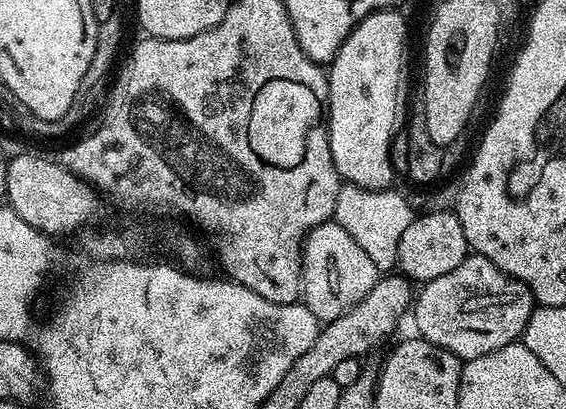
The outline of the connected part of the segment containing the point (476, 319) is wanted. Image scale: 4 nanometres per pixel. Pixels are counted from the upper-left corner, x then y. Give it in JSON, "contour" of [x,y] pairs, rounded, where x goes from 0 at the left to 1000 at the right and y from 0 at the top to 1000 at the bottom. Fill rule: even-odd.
{"contour":[[[834,619],[804,648],[797,667],[769,677],[742,709],[726,751],[726,780],[730,770],[737,787],[735,817],[804,863],[816,883],[853,873],[875,853],[889,853],[889,844],[915,836],[945,758],[945,733],[929,692],[889,667],[860,628]]]}

